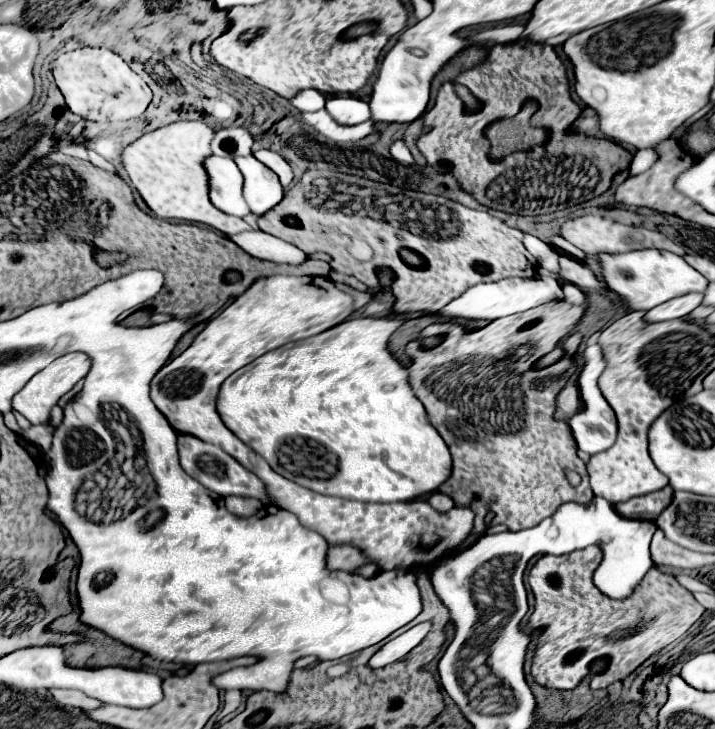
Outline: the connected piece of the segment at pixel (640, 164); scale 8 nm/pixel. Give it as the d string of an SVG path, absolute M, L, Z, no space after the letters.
M655 148L637 150L637 154L635 154L635 158L633 158L631 166L629 166L629 174L631 174L631 176L637 176L637 174L649 170L649 168L653 166L655 160L657 160L657 152L655 152Z

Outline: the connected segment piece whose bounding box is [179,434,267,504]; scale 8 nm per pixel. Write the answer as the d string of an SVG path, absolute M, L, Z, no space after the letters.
M179 434L179 462L181 462L181 468L189 476L193 476L205 488L209 488L211 492L215 492L219 496L229 496L229 494L253 496L253 498L259 498L263 504L267 504L267 494L265 494L263 482L215 444L203 442L191 434Z

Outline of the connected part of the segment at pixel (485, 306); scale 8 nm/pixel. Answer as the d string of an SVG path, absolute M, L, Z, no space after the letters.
M547 276L547 278L505 278L499 282L489 282L489 284L475 284L469 288L465 294L443 306L435 316L441 318L465 318L465 320L497 320L515 312L523 312L553 300L563 300L563 288L559 280Z

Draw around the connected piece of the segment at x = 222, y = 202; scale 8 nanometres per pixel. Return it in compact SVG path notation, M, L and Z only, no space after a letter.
M211 156L205 166L209 168L209 178L213 180L211 200L213 204L231 216L247 216L251 214L245 198L243 198L243 174L231 158Z

